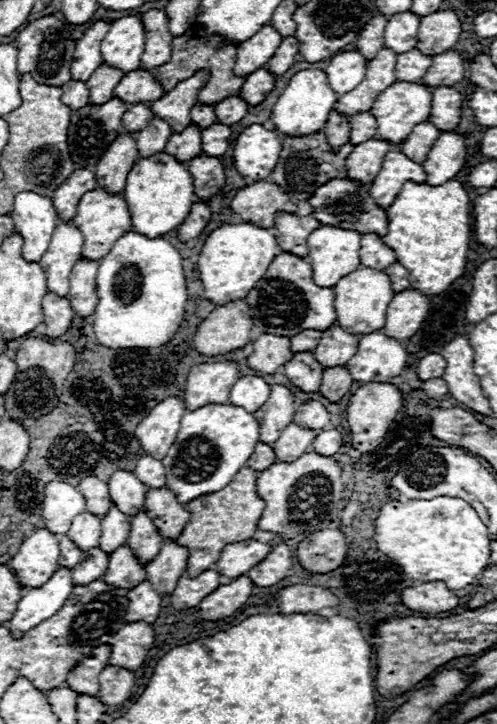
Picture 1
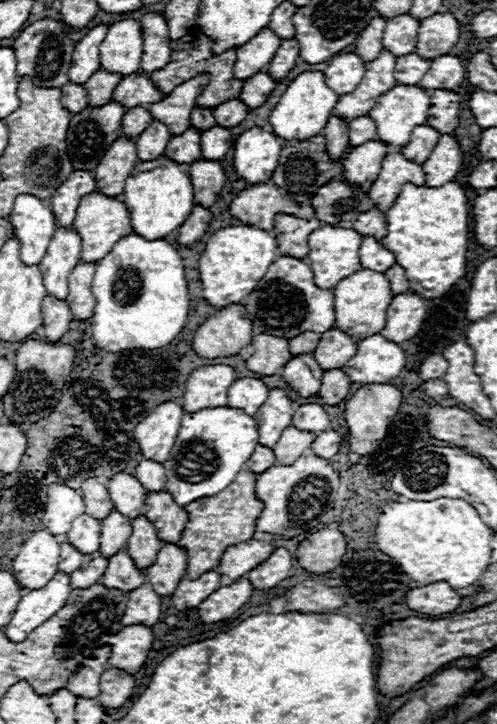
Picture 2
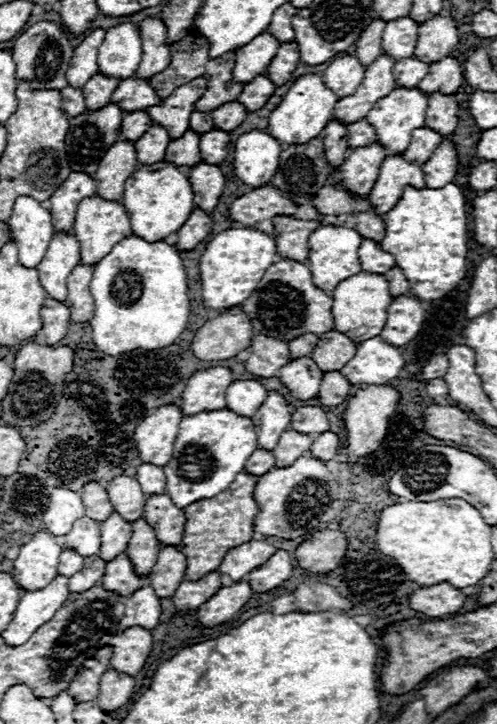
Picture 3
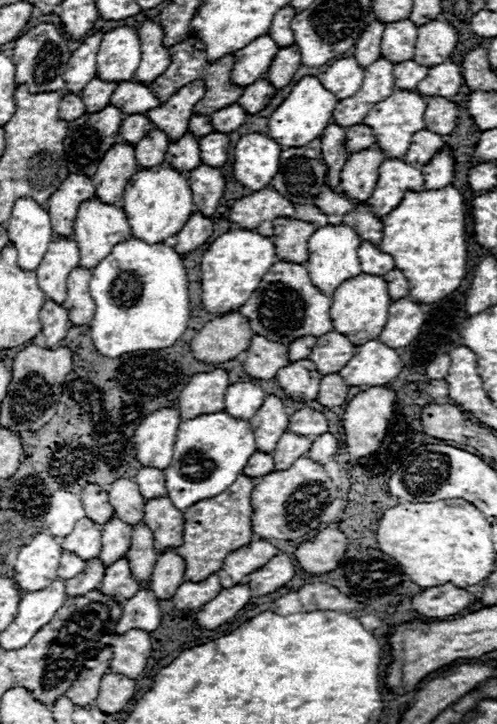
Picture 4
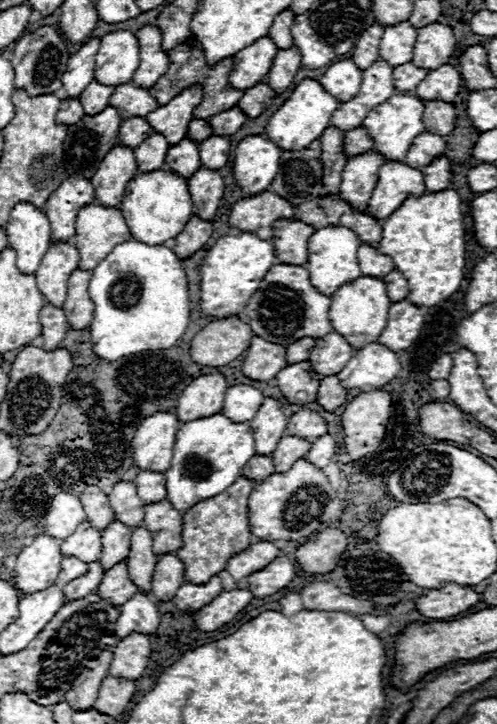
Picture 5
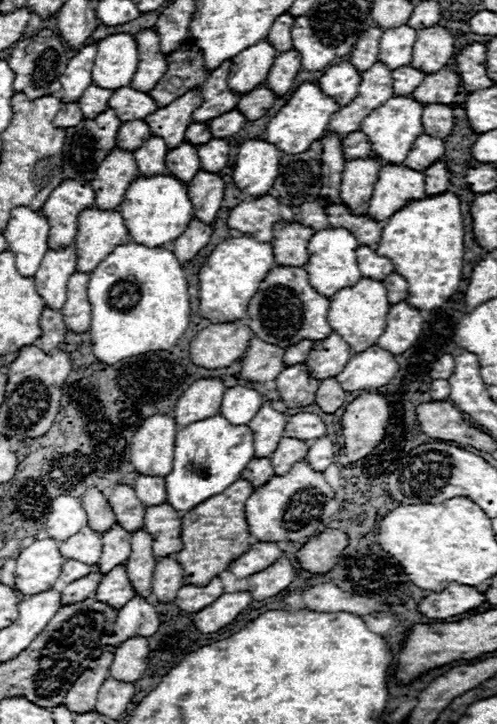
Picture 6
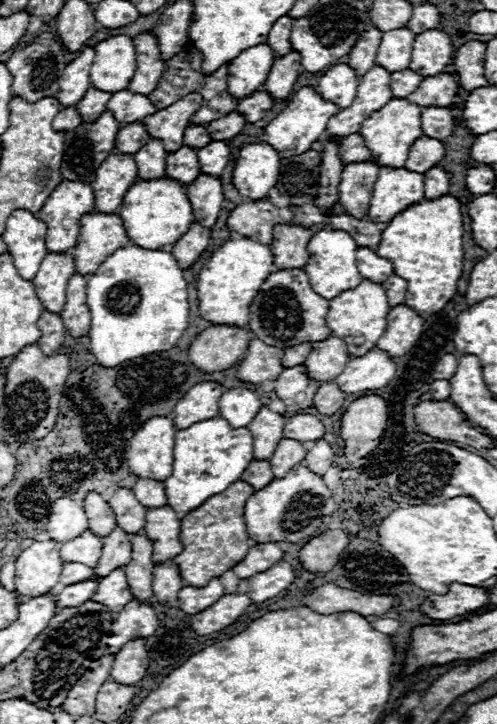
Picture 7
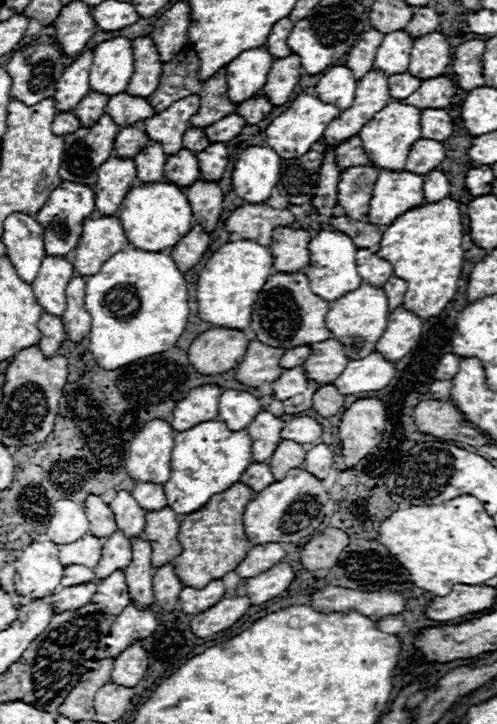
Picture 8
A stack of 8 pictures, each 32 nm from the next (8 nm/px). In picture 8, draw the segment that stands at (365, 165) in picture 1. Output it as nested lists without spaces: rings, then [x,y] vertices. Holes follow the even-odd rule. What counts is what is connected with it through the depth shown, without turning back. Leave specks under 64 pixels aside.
[[[354,166],[340,174],[340,184],[336,186],[336,202],[342,206],[348,218],[366,222],[368,202],[372,198],[376,178],[378,170],[372,166]]]

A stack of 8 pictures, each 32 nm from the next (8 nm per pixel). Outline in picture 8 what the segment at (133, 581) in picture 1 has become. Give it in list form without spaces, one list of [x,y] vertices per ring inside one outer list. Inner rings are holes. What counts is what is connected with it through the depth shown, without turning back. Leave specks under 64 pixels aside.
[[[122,570],[114,572],[112,576],[96,584],[96,594],[92,596],[92,604],[96,604],[100,612],[118,616],[128,606],[128,602],[130,596],[128,596],[128,586]]]

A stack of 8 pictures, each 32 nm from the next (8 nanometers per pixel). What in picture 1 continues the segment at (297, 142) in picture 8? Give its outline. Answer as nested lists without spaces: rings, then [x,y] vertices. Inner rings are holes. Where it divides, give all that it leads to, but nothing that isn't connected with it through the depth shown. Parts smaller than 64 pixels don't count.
[[[302,70],[294,74],[292,80],[288,82],[284,94],[278,98],[278,102],[272,108],[270,120],[276,132],[280,132],[282,136],[308,136],[324,128],[330,116],[330,110],[336,104],[336,98],[338,96],[328,86],[328,78],[322,70]]]

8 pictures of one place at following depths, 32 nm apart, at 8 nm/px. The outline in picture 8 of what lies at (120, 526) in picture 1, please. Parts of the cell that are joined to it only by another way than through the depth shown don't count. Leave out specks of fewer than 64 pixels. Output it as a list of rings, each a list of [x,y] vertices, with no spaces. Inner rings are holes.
[[[118,530],[104,542],[102,546],[102,558],[100,562],[92,568],[96,578],[102,580],[102,578],[108,578],[112,572],[116,570],[122,570],[130,564],[132,560],[132,544],[130,540],[120,534]]]

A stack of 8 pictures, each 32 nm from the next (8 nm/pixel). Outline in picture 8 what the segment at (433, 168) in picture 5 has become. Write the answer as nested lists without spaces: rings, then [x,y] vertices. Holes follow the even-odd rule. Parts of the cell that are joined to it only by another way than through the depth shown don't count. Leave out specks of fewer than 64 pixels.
[[[434,170],[434,172],[428,172],[424,176],[424,200],[426,202],[438,202],[442,198],[448,198],[450,196],[450,182],[448,178]]]

